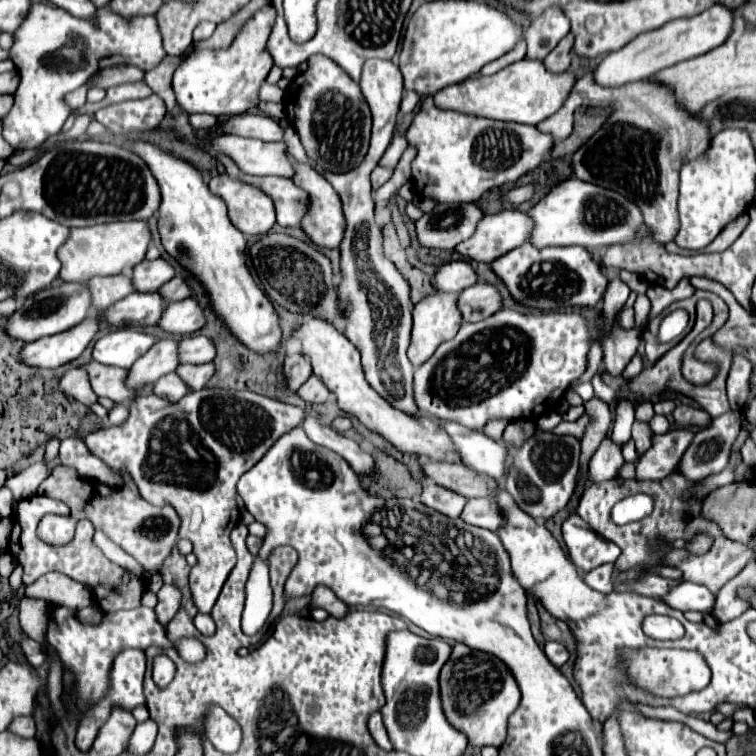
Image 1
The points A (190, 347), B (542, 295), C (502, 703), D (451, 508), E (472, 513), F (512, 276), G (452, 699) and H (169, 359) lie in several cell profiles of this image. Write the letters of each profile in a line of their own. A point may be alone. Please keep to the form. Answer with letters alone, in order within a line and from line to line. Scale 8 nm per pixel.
A
B F
C G
D
E
H

